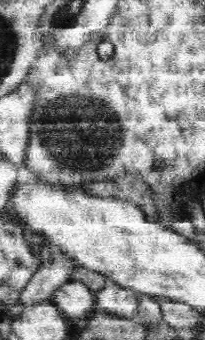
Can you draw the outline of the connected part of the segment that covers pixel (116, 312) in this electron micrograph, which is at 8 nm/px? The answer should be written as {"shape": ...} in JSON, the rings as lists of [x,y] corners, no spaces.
{"shape":[[[112,283],[97,291],[96,311],[115,317],[134,318],[143,296],[142,292]]]}

